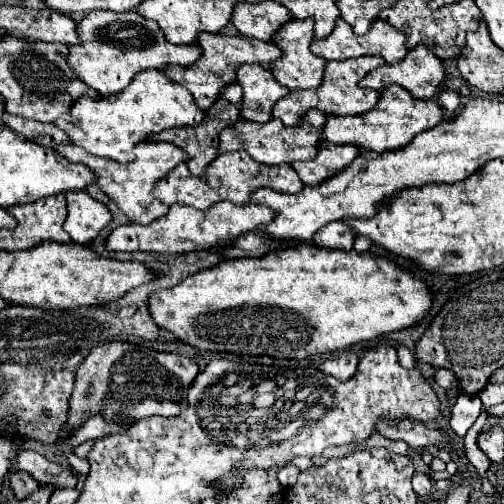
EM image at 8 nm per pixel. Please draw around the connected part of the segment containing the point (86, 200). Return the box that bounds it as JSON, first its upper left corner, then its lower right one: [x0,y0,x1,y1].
[65,192,113,244]

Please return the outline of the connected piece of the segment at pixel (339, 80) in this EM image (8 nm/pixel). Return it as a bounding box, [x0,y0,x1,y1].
[311,56,385,116]

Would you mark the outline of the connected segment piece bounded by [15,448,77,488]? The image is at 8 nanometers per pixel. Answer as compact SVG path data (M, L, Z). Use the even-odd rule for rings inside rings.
M27 448L19 450L15 458L15 468L29 472L41 484L51 484L55 488L73 488L77 484L77 478L71 470L61 464L49 462L45 456Z

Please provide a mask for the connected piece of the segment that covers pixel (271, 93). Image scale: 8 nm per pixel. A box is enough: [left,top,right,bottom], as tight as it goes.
[237,64,289,124]

